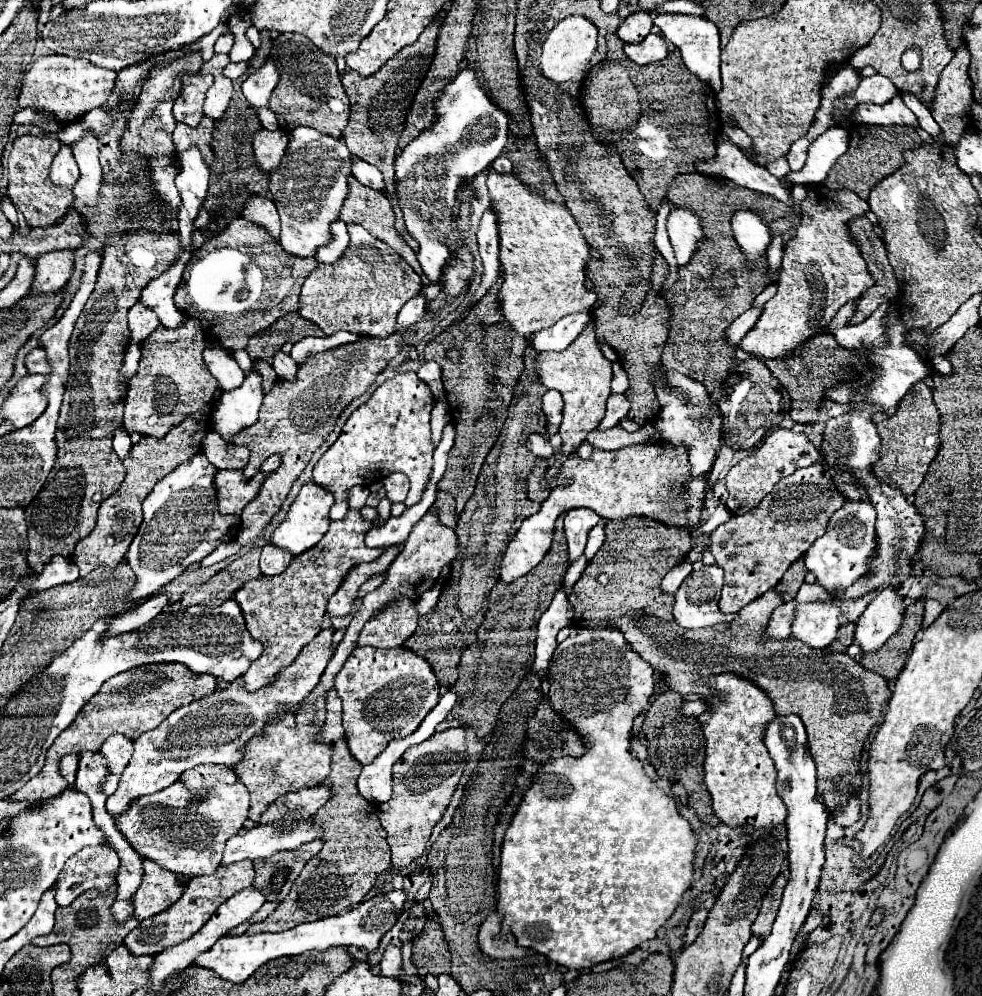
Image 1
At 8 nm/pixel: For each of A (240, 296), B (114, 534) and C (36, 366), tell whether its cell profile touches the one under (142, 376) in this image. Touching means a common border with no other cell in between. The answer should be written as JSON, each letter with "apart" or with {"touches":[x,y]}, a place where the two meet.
{"A":{"touches":[200,326]},"B":{"touches":[171,427]},"C":"apart"}

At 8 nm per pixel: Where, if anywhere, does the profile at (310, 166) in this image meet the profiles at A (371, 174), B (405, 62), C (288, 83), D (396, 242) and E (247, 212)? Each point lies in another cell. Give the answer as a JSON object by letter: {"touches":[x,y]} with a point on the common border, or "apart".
{"A":{"touches":[351,165]},"B":{"touches":[348,147]},"C":{"touches":[316,130]},"D":{"touches":[346,196]},"E":{"touches":[278,216]}}

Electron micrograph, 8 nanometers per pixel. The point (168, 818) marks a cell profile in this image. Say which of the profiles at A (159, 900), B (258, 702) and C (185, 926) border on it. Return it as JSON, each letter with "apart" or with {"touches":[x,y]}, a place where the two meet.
{"A":{"touches":[162,866]},"B":{"touches":[142,795]},"C":{"touches":[204,874]}}

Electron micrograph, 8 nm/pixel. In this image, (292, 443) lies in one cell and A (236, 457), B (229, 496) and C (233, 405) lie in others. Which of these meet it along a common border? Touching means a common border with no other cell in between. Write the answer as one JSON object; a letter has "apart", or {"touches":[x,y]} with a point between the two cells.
{"A":{"touches":[248,450]},"B":{"touches":[256,493]},"C":{"touches":[256,419]}}

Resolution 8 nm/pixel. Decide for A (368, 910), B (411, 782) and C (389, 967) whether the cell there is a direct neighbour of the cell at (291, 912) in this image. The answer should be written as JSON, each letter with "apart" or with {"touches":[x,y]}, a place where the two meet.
{"A":{"touches":[304,922]},"B":{"touches":[386,834]},"C":"apart"}

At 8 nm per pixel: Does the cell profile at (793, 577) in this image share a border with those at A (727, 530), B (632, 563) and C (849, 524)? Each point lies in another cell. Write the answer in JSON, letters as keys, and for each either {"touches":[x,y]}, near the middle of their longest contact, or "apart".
{"A":{"touches":[786,570]},"B":{"touches":[779,594]},"C":{"touches":[804,565]}}

